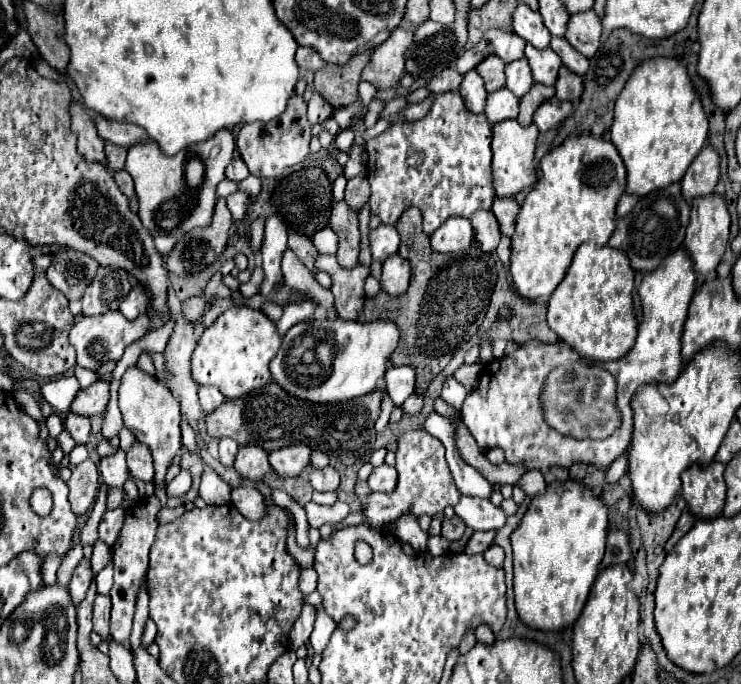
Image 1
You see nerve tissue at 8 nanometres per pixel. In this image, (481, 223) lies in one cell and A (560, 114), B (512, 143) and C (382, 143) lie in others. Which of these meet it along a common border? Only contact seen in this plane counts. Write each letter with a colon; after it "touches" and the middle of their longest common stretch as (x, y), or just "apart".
A: apart
B: apart
C: touches (479, 210)

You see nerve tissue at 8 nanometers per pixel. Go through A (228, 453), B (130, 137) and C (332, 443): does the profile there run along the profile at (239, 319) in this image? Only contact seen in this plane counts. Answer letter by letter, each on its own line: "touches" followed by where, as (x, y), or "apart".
A: apart
B: apart
C: touches (250, 393)

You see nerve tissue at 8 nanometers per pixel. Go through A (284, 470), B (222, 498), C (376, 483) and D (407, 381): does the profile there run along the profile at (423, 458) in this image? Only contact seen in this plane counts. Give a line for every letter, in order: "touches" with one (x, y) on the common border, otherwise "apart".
A: apart
B: apart
C: touches (395, 484)
D: apart

